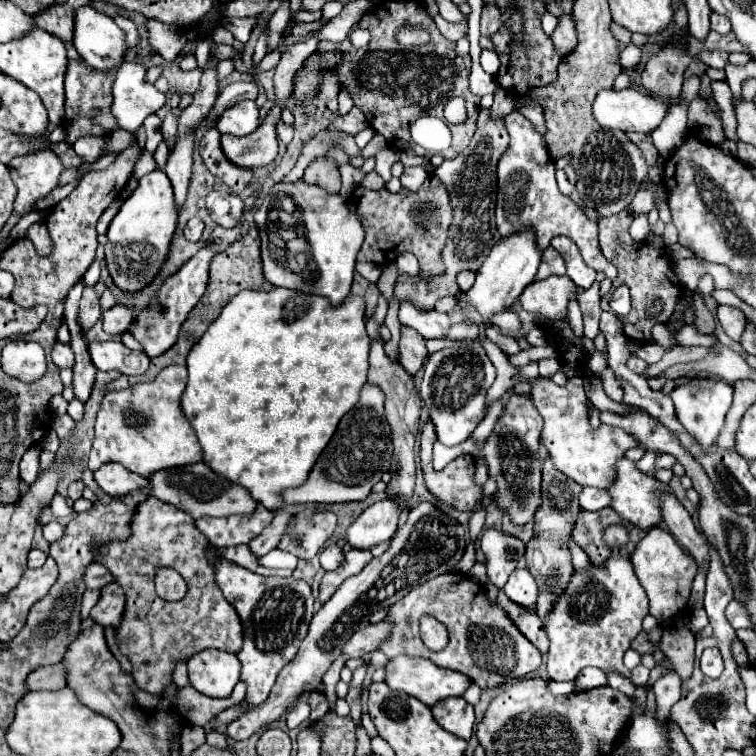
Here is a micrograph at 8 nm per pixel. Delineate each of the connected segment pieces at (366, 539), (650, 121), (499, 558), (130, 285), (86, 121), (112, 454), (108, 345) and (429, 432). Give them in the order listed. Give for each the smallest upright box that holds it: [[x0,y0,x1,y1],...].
[[347,499,399,551],[593,89,667,133],[479,527,525,587],[105,169,177,291],[65,61,117,139],[89,365,203,477],[89,339,149,375],[421,421,483,511]]

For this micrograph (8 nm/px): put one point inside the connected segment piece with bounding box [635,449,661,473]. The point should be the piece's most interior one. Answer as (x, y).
(646, 463)

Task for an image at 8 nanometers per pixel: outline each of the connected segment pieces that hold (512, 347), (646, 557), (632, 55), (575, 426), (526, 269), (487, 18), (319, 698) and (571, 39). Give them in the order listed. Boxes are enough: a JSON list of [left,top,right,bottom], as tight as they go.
[[487,327,521,353],[631,527,697,623],[621,43,641,69],[529,377,637,489],[459,231,541,325],[481,3,501,37],[313,691,329,715],[551,15,577,57]]

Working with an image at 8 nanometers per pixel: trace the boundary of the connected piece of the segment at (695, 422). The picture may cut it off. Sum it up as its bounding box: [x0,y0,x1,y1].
[669,377,733,453]

